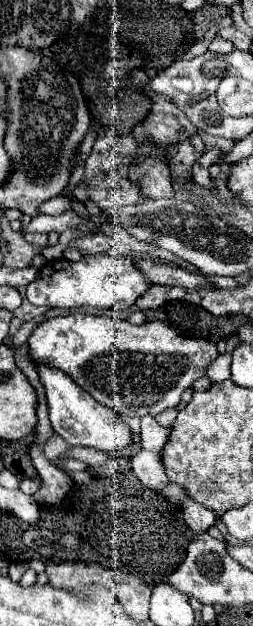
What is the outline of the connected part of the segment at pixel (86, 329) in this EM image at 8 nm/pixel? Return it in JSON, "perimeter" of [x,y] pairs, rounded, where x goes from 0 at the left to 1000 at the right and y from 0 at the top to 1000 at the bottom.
{"perimeter":[[[285,500],[166,513],[111,542],[111,551],[119,551],[119,567],[142,580],[245,589],[285,605],[300,605],[300,612],[332,625],[348,625],[387,644],[427,647],[498,666],[569,666],[569,663],[609,666],[648,653],[696,650],[711,644],[711,631],[735,621],[751,621],[759,612],[806,599],[830,577],[862,570],[862,558],[846,548],[814,542],[719,538],[640,513],[522,519],[514,513],[490,510],[379,506],[332,500]]]}

